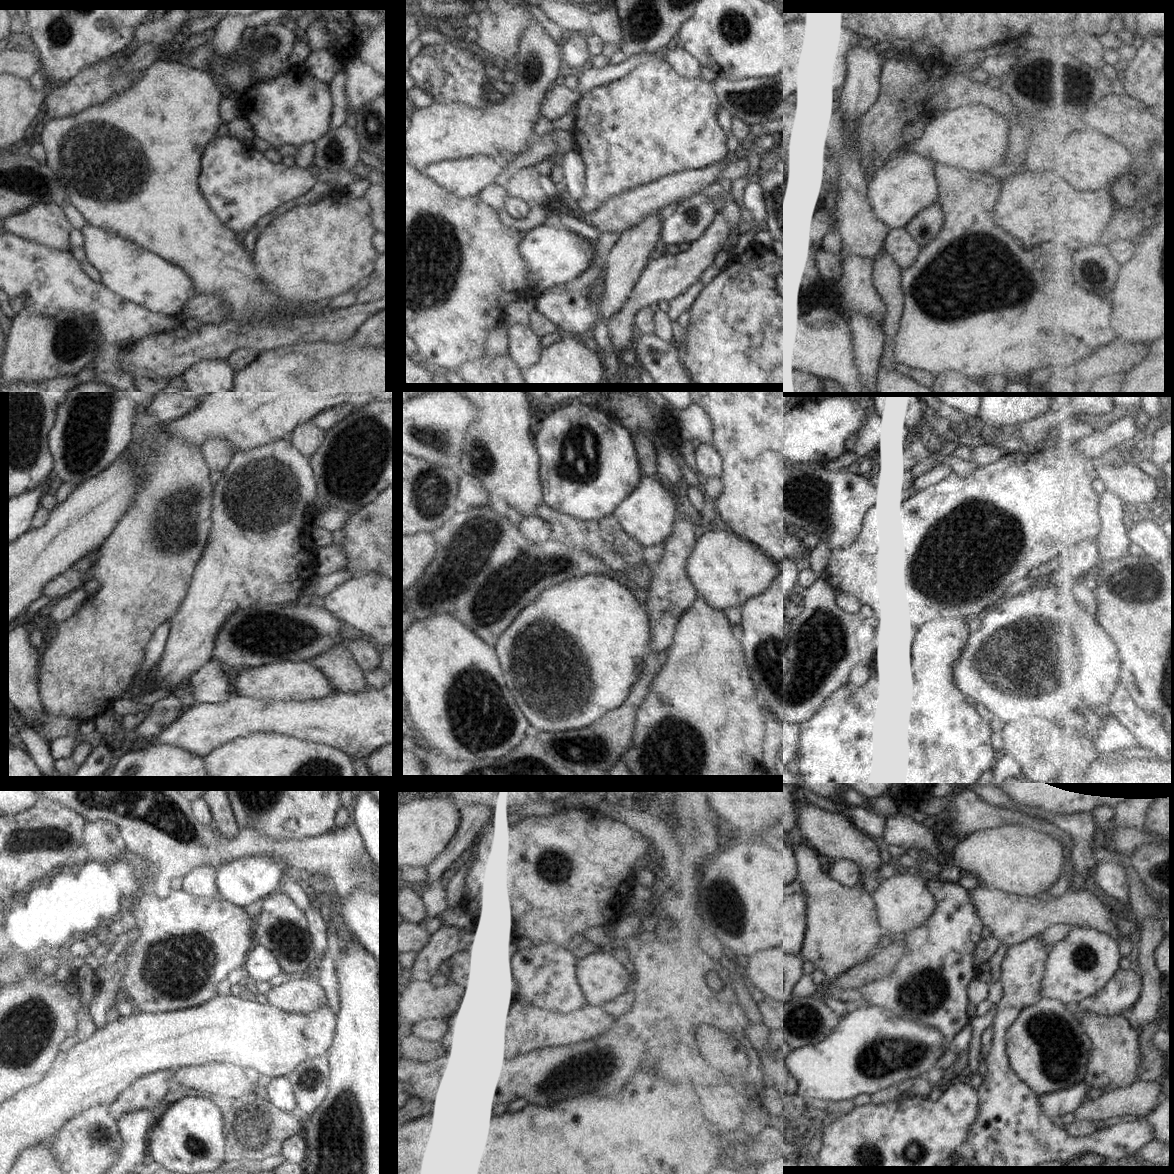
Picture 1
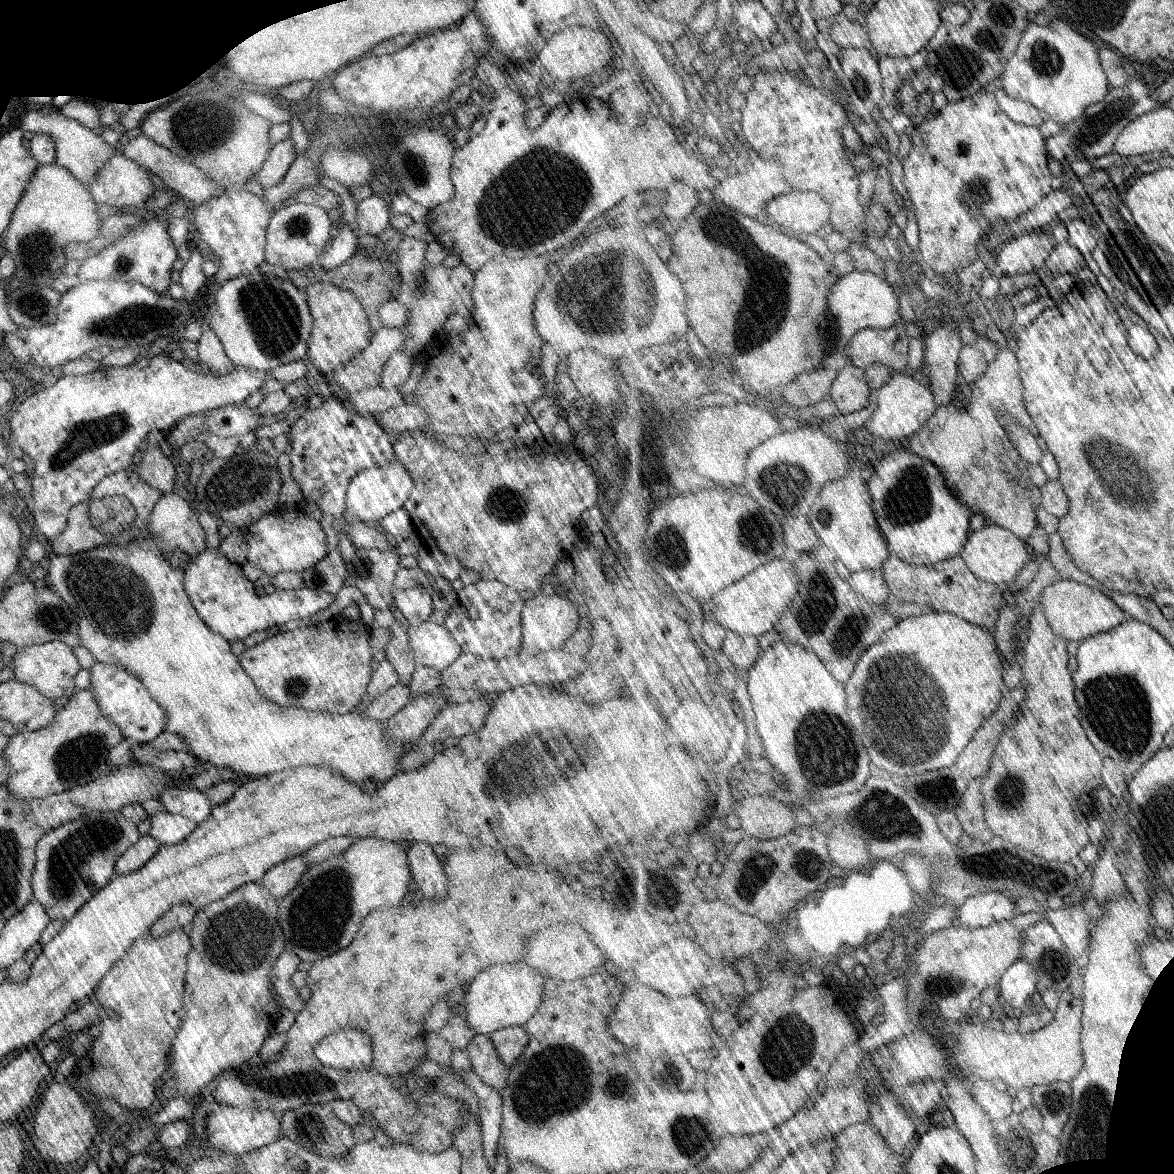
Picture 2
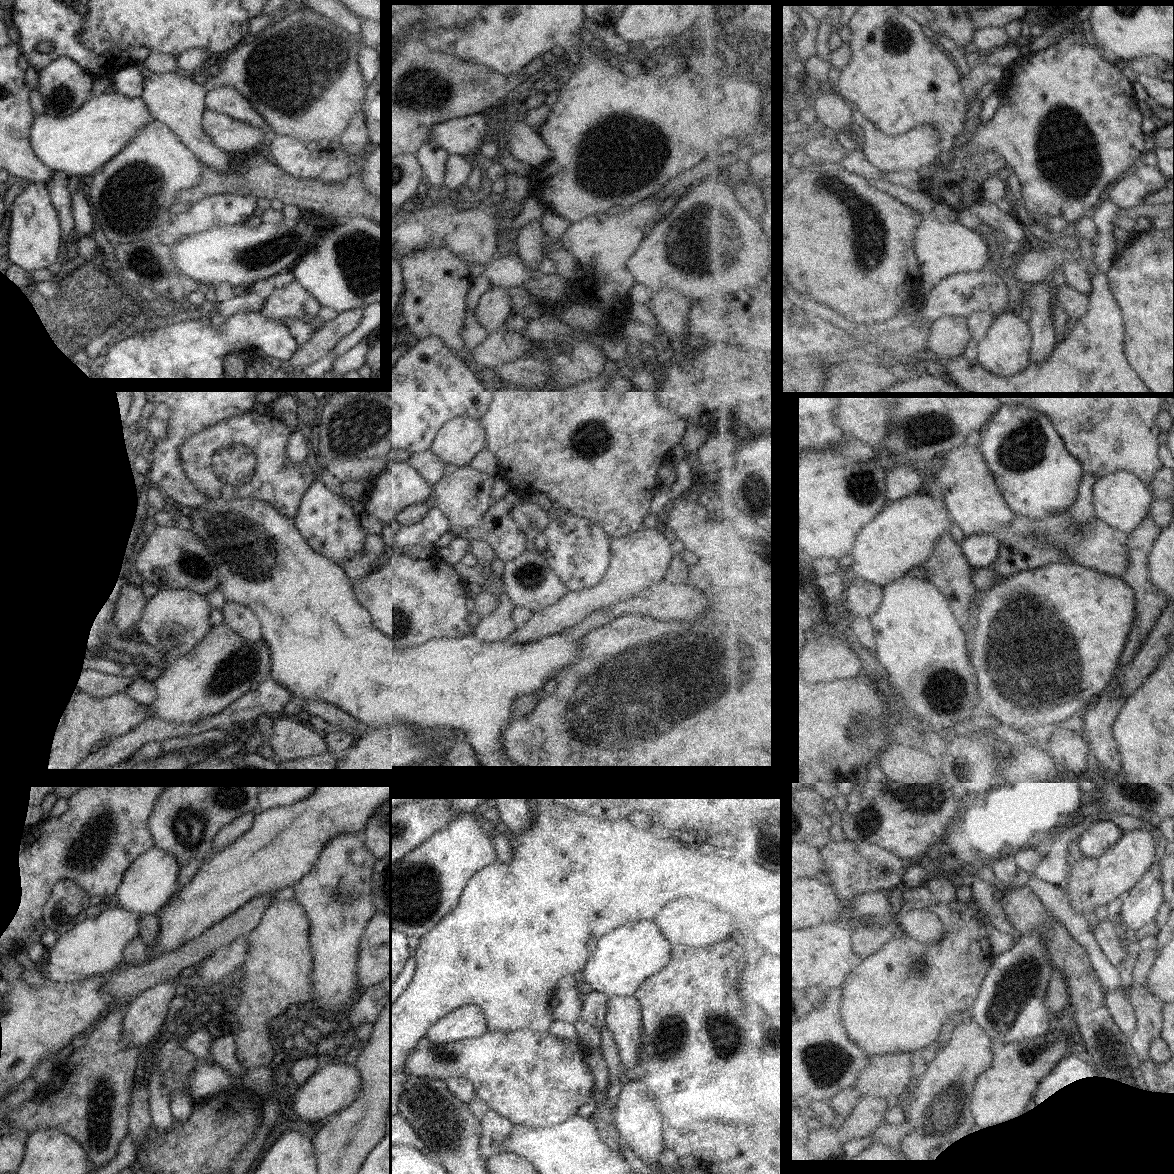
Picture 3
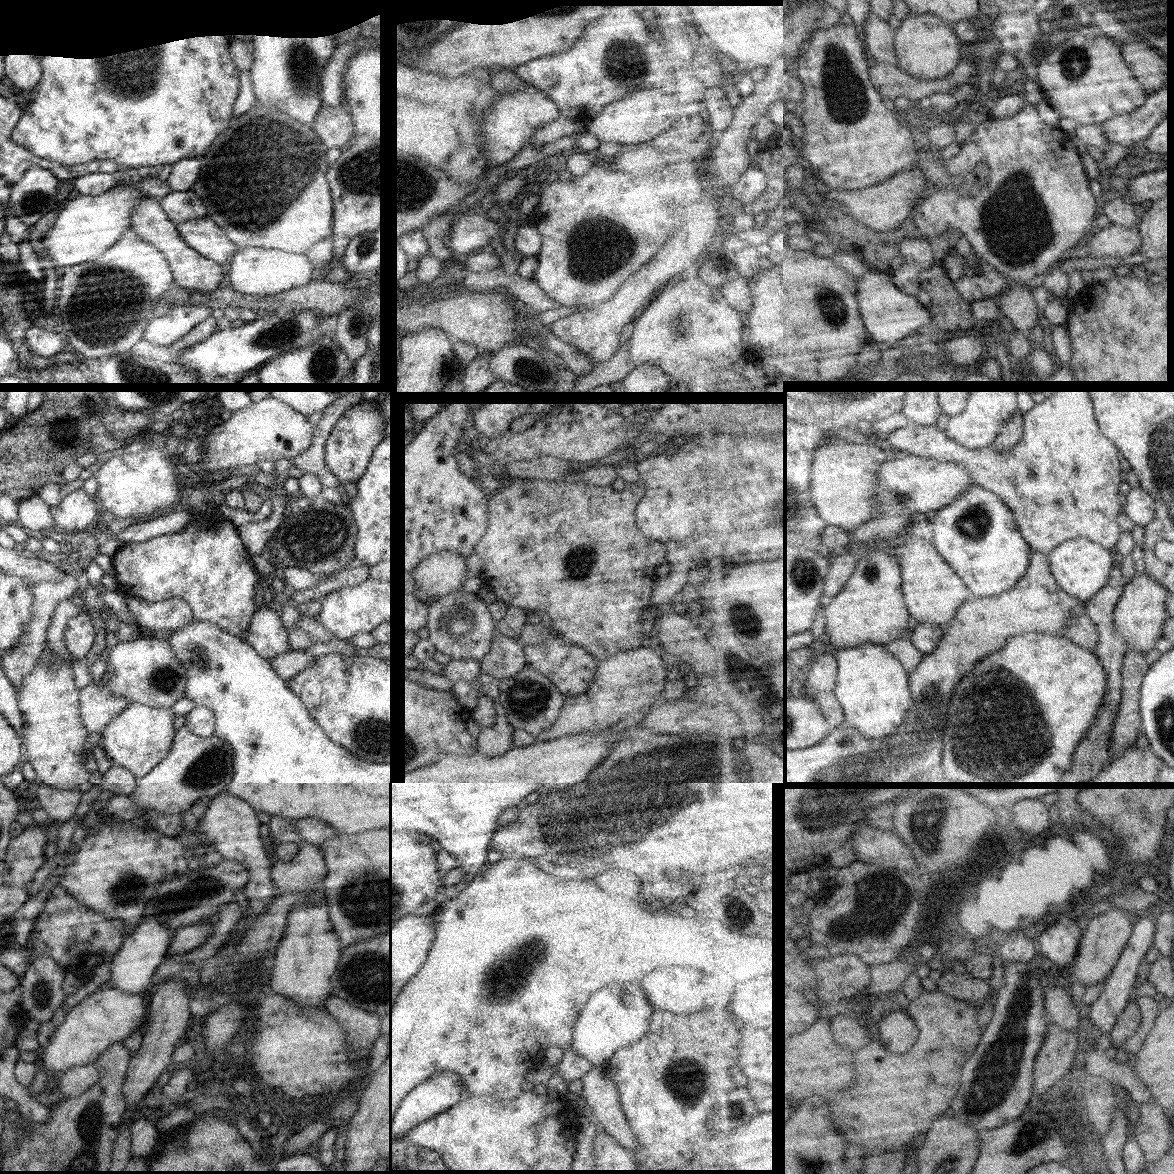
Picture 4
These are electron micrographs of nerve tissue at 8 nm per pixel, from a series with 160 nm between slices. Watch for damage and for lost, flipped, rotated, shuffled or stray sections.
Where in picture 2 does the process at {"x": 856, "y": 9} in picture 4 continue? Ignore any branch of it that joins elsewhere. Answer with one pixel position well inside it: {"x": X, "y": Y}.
{"x": 846, "y": 33}

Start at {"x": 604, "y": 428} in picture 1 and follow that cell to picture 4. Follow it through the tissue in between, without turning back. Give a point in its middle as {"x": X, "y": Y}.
{"x": 978, "y": 535}

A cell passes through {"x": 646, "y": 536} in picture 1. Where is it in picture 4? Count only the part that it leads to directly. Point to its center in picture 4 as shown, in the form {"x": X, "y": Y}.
{"x": 1082, "y": 567}

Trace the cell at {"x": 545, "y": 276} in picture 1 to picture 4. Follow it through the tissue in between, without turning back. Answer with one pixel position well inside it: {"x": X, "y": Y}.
{"x": 890, "y": 316}

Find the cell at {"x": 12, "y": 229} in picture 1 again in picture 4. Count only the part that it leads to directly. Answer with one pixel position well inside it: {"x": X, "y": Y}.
{"x": 138, "y": 737}

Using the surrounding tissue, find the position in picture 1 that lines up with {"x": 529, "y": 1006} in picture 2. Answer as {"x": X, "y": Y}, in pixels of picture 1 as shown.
{"x": 947, "y": 198}

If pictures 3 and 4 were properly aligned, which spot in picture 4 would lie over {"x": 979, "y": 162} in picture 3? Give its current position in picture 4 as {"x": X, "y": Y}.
{"x": 932, "y": 226}

